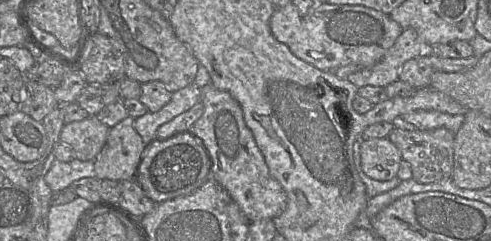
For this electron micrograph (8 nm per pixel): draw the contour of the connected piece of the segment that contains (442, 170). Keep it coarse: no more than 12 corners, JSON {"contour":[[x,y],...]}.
{"contour":[[446,128],[388,135],[412,178],[452,179],[455,133]]}

